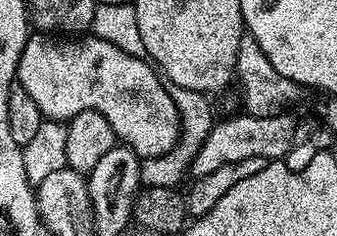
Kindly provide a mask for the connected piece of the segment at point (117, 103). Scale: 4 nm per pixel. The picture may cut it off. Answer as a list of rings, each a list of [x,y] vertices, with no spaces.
[[[32,32],[18,60],[16,82],[26,88],[26,93],[33,98],[34,104],[38,104],[45,119],[67,123],[69,118],[78,116],[78,112],[97,110],[110,120],[110,128],[114,128],[117,139],[129,146],[141,160],[157,158],[176,147],[176,141],[180,139],[180,113],[172,99],[172,91],[162,81],[157,67],[139,53],[131,54],[128,50],[131,49],[95,36],[64,37]]]

